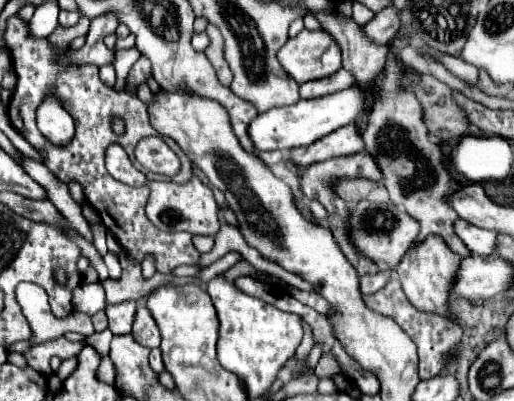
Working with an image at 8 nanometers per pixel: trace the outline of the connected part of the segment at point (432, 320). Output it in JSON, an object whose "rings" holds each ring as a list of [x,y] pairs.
{"rings":[[[392,274],[390,282],[388,282],[382,290],[378,290],[378,292],[374,292],[374,294],[370,294],[370,296],[364,296],[364,302],[366,302],[366,306],[368,306],[370,310],[380,312],[380,314],[392,318],[392,320],[410,336],[410,340],[418,346],[420,378],[422,378],[422,380],[428,380],[428,378],[436,376],[436,374],[442,370],[444,360],[446,360],[446,354],[450,352],[450,348],[454,348],[454,346],[460,342],[462,328],[460,328],[456,322],[448,320],[448,318],[442,318],[442,316],[438,316],[438,314],[426,314],[426,312],[414,308],[414,306],[410,304],[410,300],[406,298],[406,294],[404,294],[404,290],[402,290],[400,280],[398,280],[396,274]]]}

